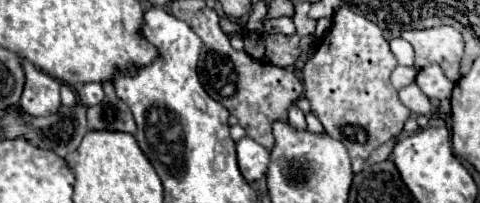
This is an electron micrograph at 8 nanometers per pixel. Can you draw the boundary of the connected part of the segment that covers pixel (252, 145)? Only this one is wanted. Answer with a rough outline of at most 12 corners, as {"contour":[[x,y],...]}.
{"contour":[[250,136],[238,140],[238,166],[248,182],[262,178],[268,150]]}

